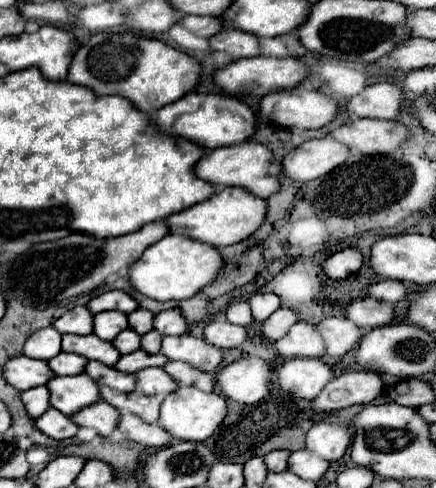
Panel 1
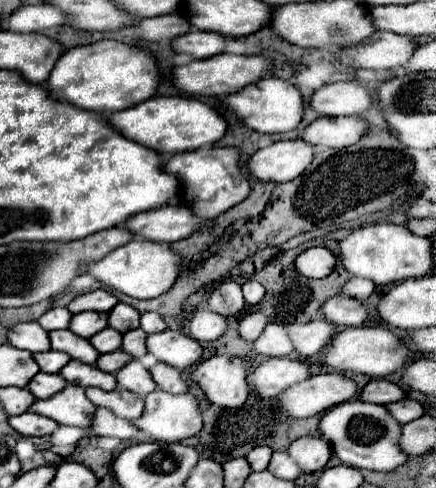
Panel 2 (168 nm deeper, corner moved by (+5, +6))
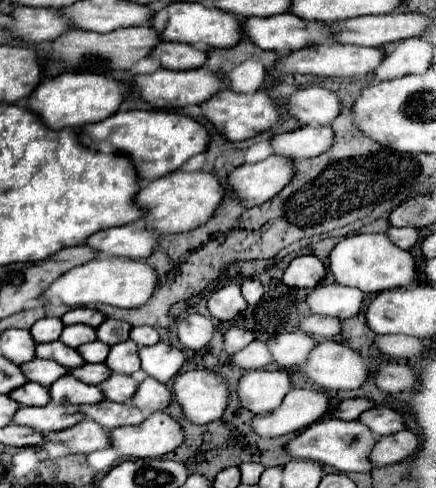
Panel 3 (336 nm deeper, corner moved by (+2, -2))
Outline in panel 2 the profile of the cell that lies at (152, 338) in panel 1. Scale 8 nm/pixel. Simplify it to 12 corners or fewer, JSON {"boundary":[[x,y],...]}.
{"boundary":[[141,328],[123,334],[121,350],[131,358],[147,352]]}

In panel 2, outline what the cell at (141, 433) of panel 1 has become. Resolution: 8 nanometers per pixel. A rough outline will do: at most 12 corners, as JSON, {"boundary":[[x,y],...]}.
{"boundary":[[97,408],[93,436],[129,440],[139,430],[129,420]]}

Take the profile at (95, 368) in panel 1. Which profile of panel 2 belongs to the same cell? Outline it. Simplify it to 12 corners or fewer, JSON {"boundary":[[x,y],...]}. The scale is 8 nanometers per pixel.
{"boundary":[[71,360],[61,368],[69,384],[113,390],[113,374]]}

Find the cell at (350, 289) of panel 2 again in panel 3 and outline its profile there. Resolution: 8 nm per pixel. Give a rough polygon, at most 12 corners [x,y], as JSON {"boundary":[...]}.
{"boundary":[[318,284],[306,304],[314,314],[352,318],[364,294]]}

